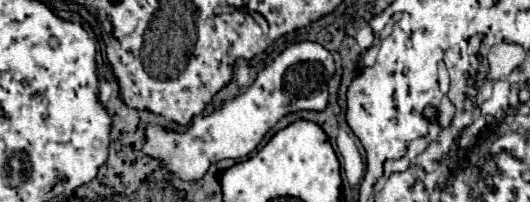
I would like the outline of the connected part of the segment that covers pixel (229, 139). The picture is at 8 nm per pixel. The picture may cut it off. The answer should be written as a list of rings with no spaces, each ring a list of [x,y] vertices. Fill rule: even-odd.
[[[299,42],[289,46],[287,50],[283,50],[273,62],[271,66],[267,66],[265,70],[259,72],[259,76],[255,78],[255,82],[245,90],[245,94],[237,96],[235,100],[223,102],[221,108],[217,108],[213,114],[209,116],[199,116],[193,118],[193,122],[189,124],[187,132],[167,132],[161,126],[153,126],[147,128],[147,144],[143,148],[145,154],[159,158],[163,162],[163,168],[177,174],[183,180],[201,180],[207,172],[207,168],[219,160],[225,158],[241,158],[251,154],[259,142],[263,140],[263,136],[287,114],[291,112],[299,112],[299,110],[325,110],[329,104],[329,80],[335,74],[335,60],[331,56],[329,50],[325,50],[321,44],[317,42]]]

